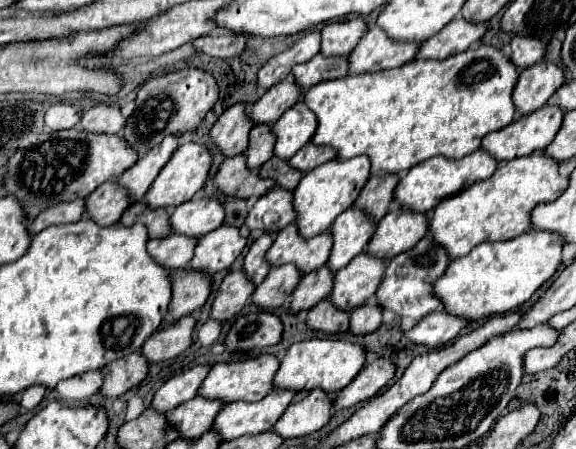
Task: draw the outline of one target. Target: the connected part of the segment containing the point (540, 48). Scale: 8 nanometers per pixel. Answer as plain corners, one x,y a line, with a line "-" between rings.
516,35
510,43
512,47
512,63
518,67
518,69
526,69
538,61
542,61
544,53
546,53
546,45
536,37
528,37
528,35

